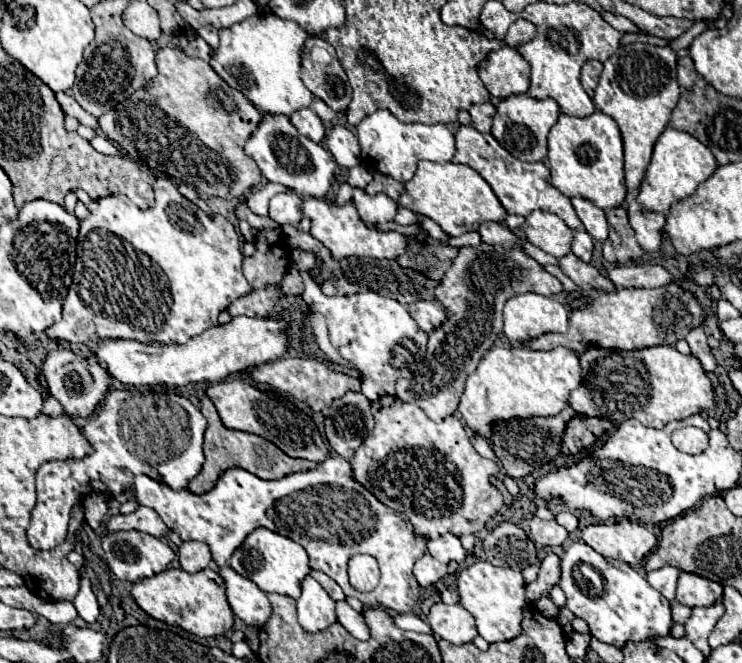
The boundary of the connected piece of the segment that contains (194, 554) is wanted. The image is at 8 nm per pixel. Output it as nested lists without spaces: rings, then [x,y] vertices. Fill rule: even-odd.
[[[184,542],[178,550],[178,560],[186,572],[200,572],[212,564],[210,546],[202,542]]]

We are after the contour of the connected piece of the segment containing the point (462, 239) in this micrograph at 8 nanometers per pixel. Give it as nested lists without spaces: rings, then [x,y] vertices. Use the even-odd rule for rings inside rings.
[[[468,232],[468,234],[462,234],[458,238],[448,238],[446,242],[450,246],[458,246],[458,248],[462,248],[462,246],[478,246],[480,244],[480,236],[478,236],[478,232]]]

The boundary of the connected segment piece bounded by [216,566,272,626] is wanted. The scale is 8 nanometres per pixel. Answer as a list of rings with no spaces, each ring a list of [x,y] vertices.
[[[230,566],[216,568],[226,586],[226,596],[232,612],[248,626],[264,626],[272,614],[268,596],[250,580],[234,572]]]

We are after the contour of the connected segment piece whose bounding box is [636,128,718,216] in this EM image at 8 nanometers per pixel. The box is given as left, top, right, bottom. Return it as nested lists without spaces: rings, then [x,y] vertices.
[[[666,128],[654,146],[654,154],[640,184],[636,200],[644,210],[668,216],[672,202],[680,200],[682,196],[692,196],[696,186],[708,180],[716,168],[718,164],[712,152],[702,142],[692,138],[688,132]]]

